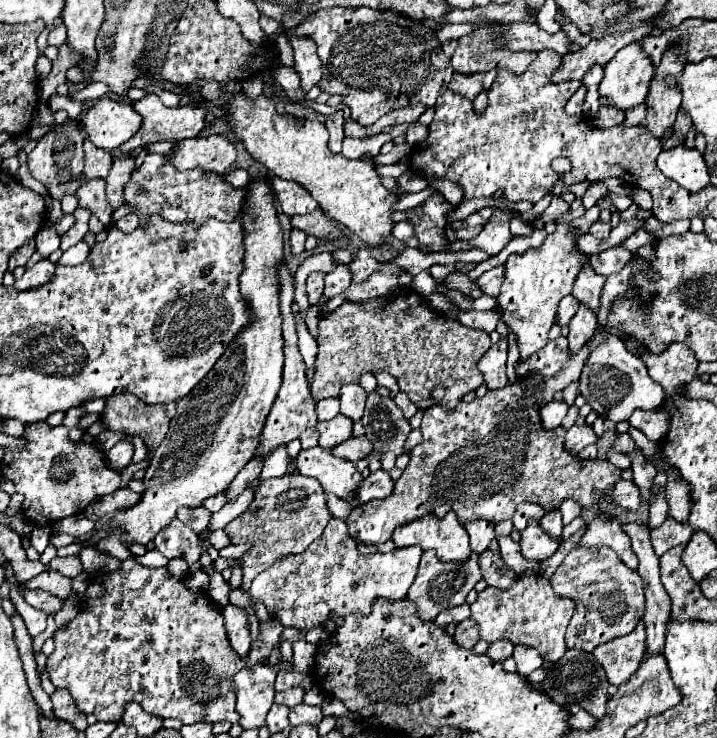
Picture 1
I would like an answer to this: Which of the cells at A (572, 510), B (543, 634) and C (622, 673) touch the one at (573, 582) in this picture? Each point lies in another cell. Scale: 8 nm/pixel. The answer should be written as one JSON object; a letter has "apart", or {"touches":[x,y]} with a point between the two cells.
{"A":"apart","B":{"touches":[572,614]},"C":{"touches":[616,638]}}

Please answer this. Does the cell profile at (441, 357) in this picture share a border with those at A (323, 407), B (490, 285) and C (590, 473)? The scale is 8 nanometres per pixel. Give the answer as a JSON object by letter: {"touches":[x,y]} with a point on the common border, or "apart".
{"A":{"touches":[327,397]},"B":"apart","C":{"touches":[478,366]}}

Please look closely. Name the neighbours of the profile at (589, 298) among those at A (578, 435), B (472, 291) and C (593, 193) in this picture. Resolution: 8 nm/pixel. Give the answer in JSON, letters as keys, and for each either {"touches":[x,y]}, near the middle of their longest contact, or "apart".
{"A":"apart","B":"apart","C":"apart"}

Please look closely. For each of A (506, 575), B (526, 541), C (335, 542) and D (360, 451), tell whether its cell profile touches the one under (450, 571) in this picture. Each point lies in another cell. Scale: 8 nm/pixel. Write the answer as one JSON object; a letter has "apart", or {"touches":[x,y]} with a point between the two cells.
{"A":{"touches":[479,566]},"B":"apart","C":{"touches":[416,573]},"D":"apart"}

